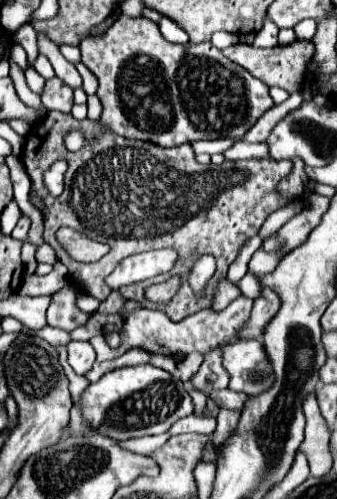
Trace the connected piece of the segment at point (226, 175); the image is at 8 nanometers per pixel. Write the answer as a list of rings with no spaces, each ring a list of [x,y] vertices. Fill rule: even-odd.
[[[49,112],[25,136],[27,142],[23,146],[21,162],[31,178],[31,194],[39,196],[41,204],[45,206],[45,242],[59,254],[61,244],[55,240],[55,230],[65,226],[111,246],[113,254],[109,254],[109,264],[95,264],[95,274],[83,274],[83,268],[91,270],[91,266],[83,264],[81,272],[69,272],[73,284],[87,288],[87,292],[99,300],[105,300],[111,292],[105,278],[123,258],[145,250],[173,248],[179,254],[175,266],[167,274],[153,278],[153,282],[165,282],[175,274],[180,275],[181,286],[177,296],[169,304],[151,304],[145,298],[135,300],[139,300],[145,308],[165,312],[175,322],[197,310],[209,308],[219,280],[225,278],[227,268],[235,260],[243,242],[259,232],[261,224],[271,212],[287,204],[287,200],[281,198],[275,188],[279,180],[291,172],[293,162],[251,158],[237,162],[225,160],[221,166],[203,166],[195,160],[191,144],[161,148],[157,144],[129,138],[125,138],[125,144],[121,144],[119,136],[111,130],[107,130],[101,138],[95,138],[99,128],[101,122],[93,122],[89,118],[75,120],[71,114]],[[71,128],[83,130],[93,138],[93,144],[87,144],[83,150],[79,150],[79,154],[69,152],[63,146],[63,136]],[[61,158],[67,160],[69,170],[65,172],[63,194],[53,198],[47,194],[47,190],[43,190],[41,178],[43,170]],[[71,210],[75,214],[71,214]],[[75,216],[79,218],[79,225]],[[203,254],[215,256],[216,272],[203,296],[197,296],[189,286],[188,276],[196,258]]]

